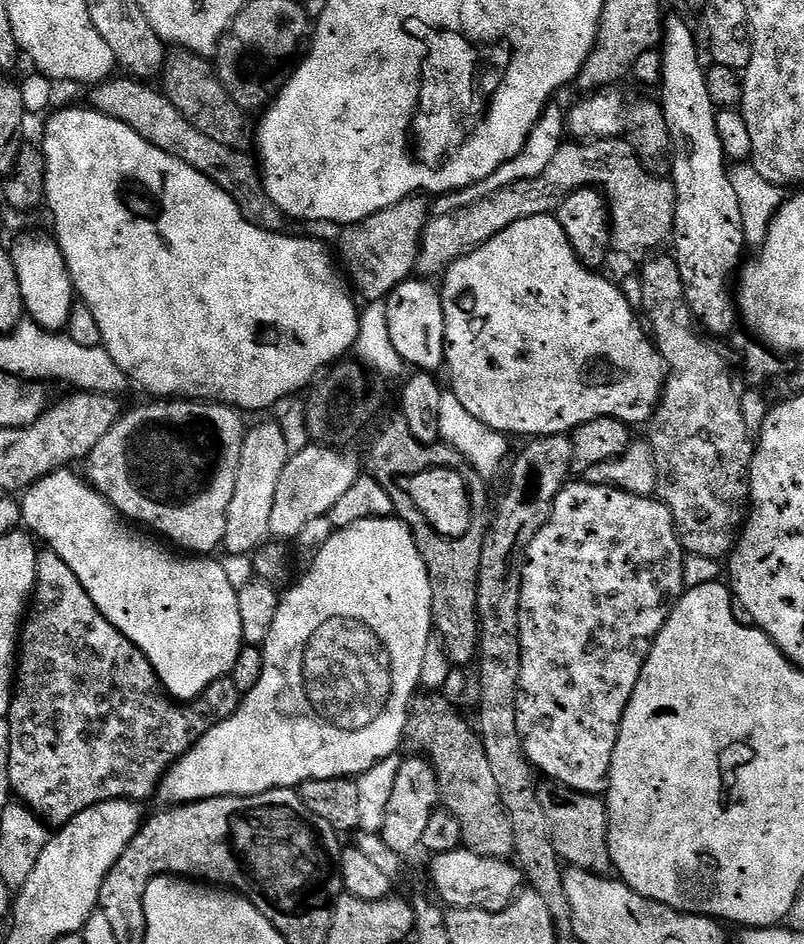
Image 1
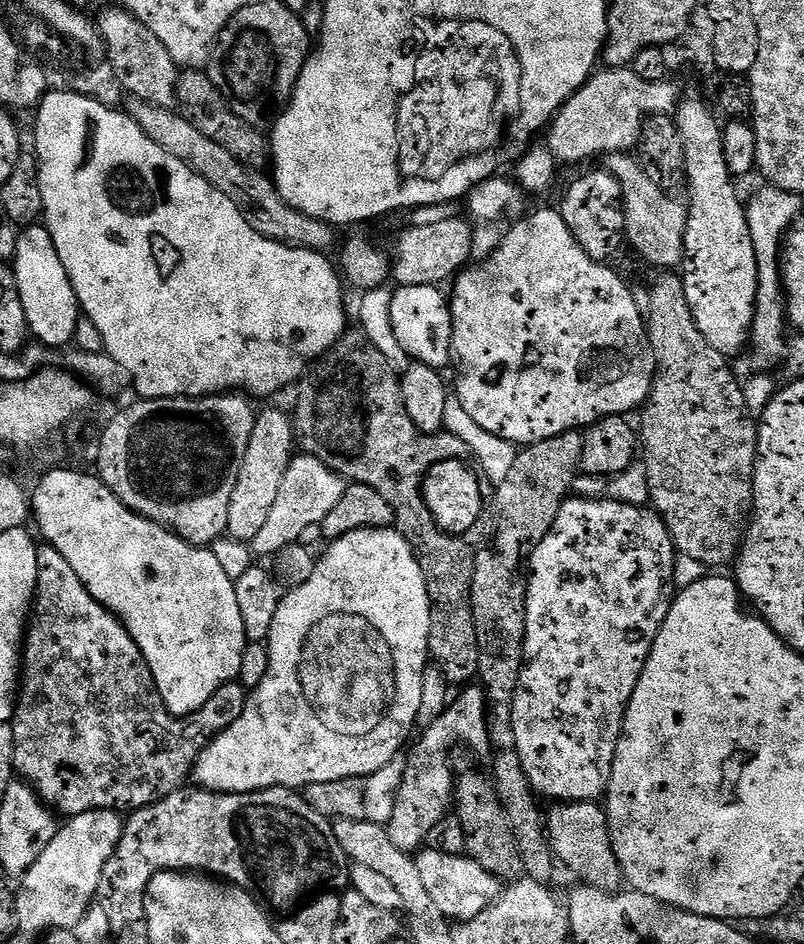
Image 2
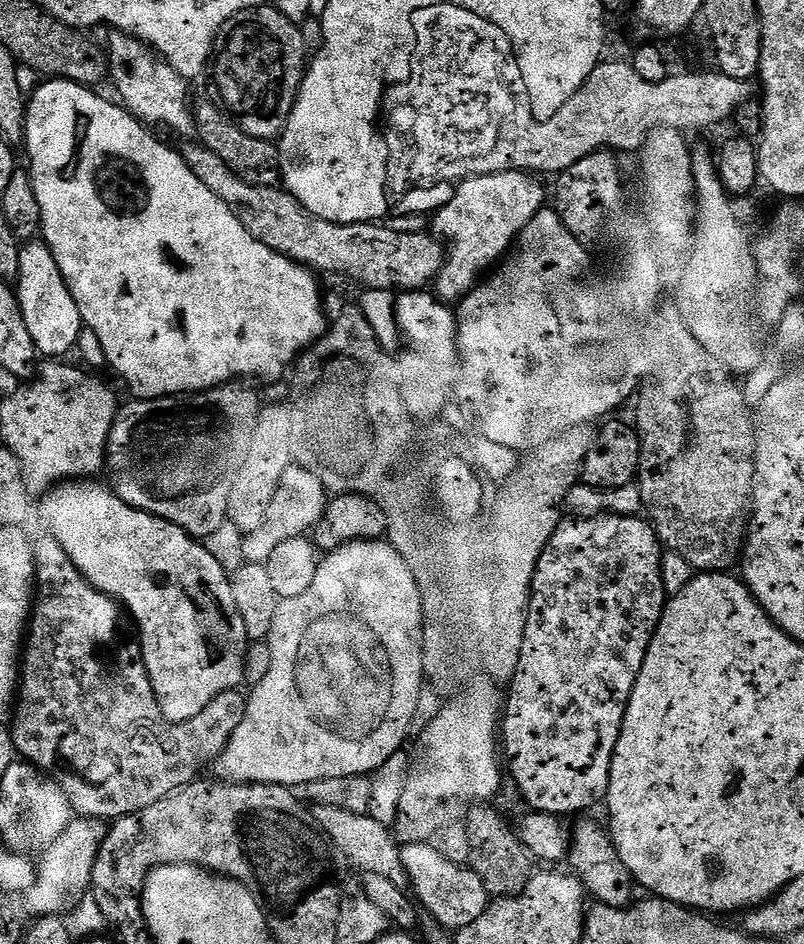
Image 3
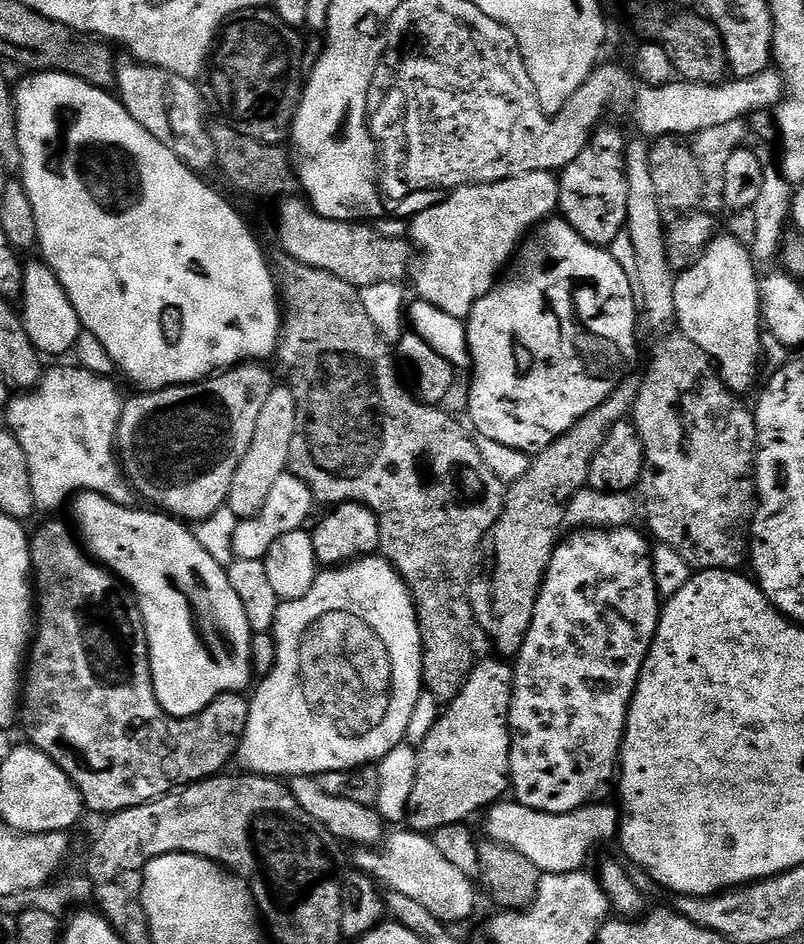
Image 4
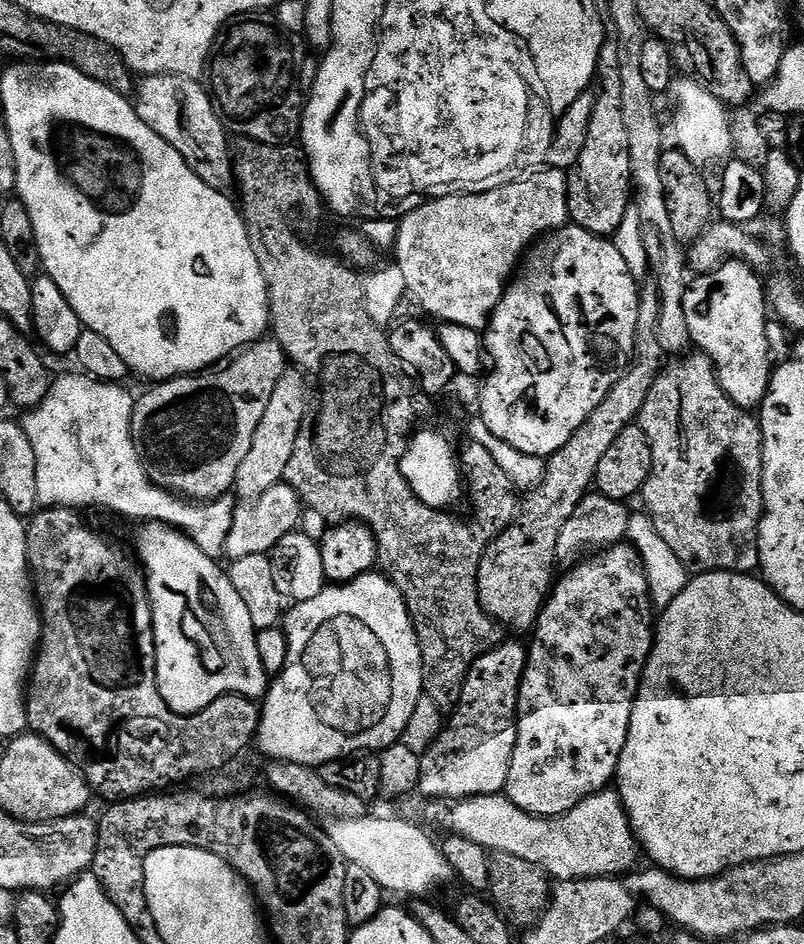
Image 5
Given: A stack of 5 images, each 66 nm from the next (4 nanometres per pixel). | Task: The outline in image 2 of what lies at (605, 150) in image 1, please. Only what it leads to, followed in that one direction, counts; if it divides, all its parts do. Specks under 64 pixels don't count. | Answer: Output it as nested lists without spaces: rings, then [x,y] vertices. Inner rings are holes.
[[[625,152],[605,155],[605,171],[621,184],[624,206],[624,235],[627,245],[640,254],[656,270],[675,269],[682,260],[687,205],[674,200],[660,188],[656,179],[637,157]],[[463,217],[444,220],[433,225],[406,228],[396,240],[394,252],[394,280],[397,285],[443,285],[443,281],[457,275],[472,256],[473,225]]]

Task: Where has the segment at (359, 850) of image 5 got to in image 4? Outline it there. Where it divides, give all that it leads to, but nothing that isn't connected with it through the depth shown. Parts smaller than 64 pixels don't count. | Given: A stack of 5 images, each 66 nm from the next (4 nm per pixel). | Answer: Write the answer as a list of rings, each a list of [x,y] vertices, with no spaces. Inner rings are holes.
[[[396,830],[383,841],[380,853],[376,850],[360,850],[356,856],[355,867],[367,872],[385,889],[406,894],[426,906],[430,914],[449,926],[456,926],[476,908],[476,888],[473,877],[462,874],[453,864],[442,858],[438,846],[434,846],[431,835],[411,830]]]

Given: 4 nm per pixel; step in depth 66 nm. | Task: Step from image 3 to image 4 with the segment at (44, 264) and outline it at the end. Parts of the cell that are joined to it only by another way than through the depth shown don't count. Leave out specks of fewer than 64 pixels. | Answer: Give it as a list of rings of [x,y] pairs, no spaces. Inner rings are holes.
[[[42,260],[25,263],[23,290],[20,296],[24,325],[30,340],[34,342],[41,355],[48,357],[71,353],[82,331],[80,319],[69,296],[65,294],[65,288],[58,282],[57,276],[48,264]]]

